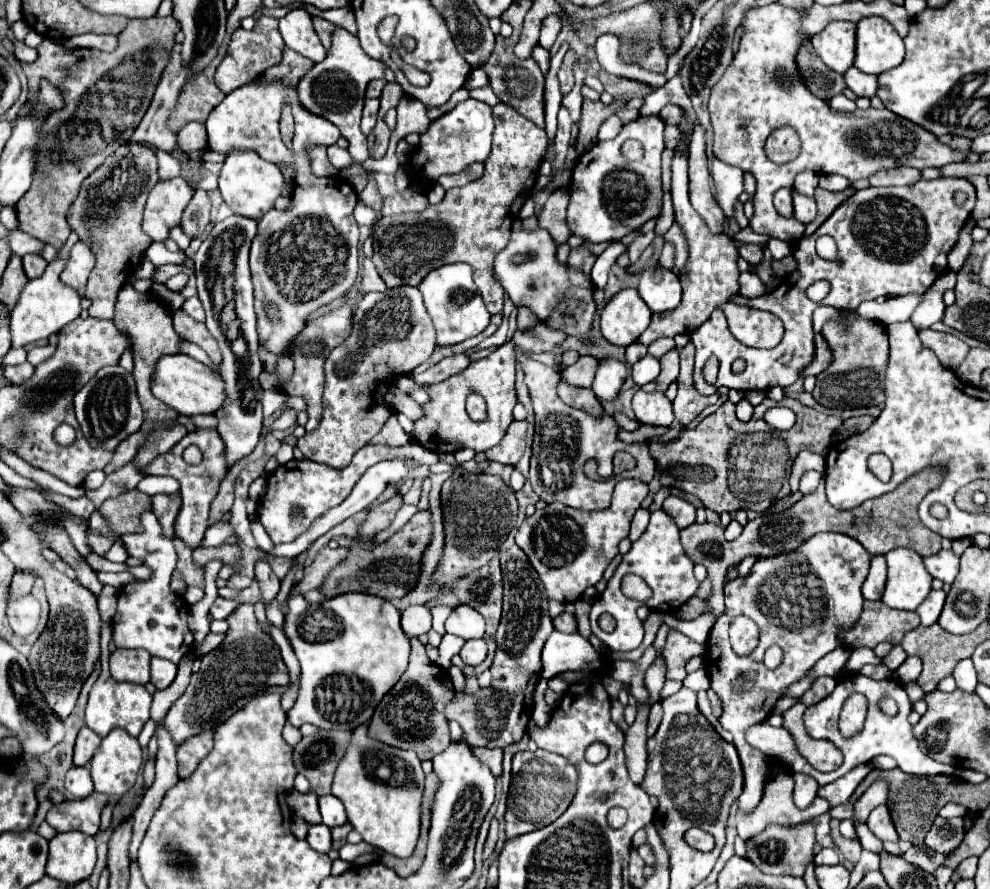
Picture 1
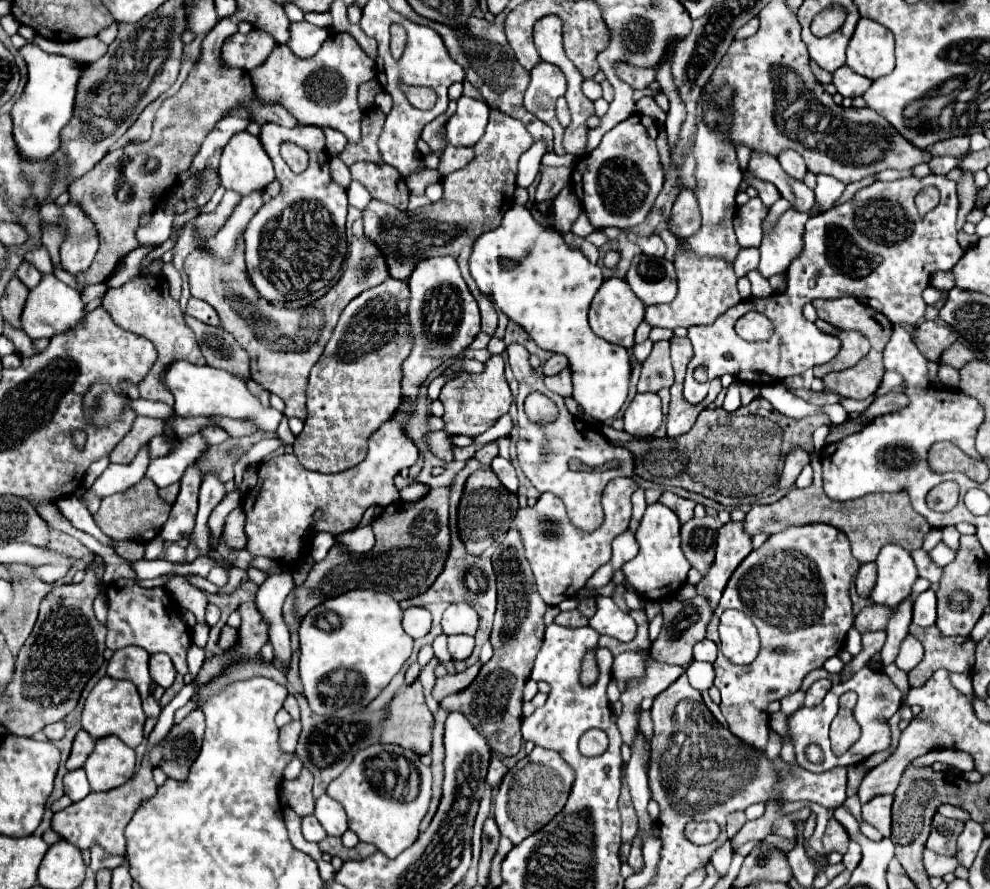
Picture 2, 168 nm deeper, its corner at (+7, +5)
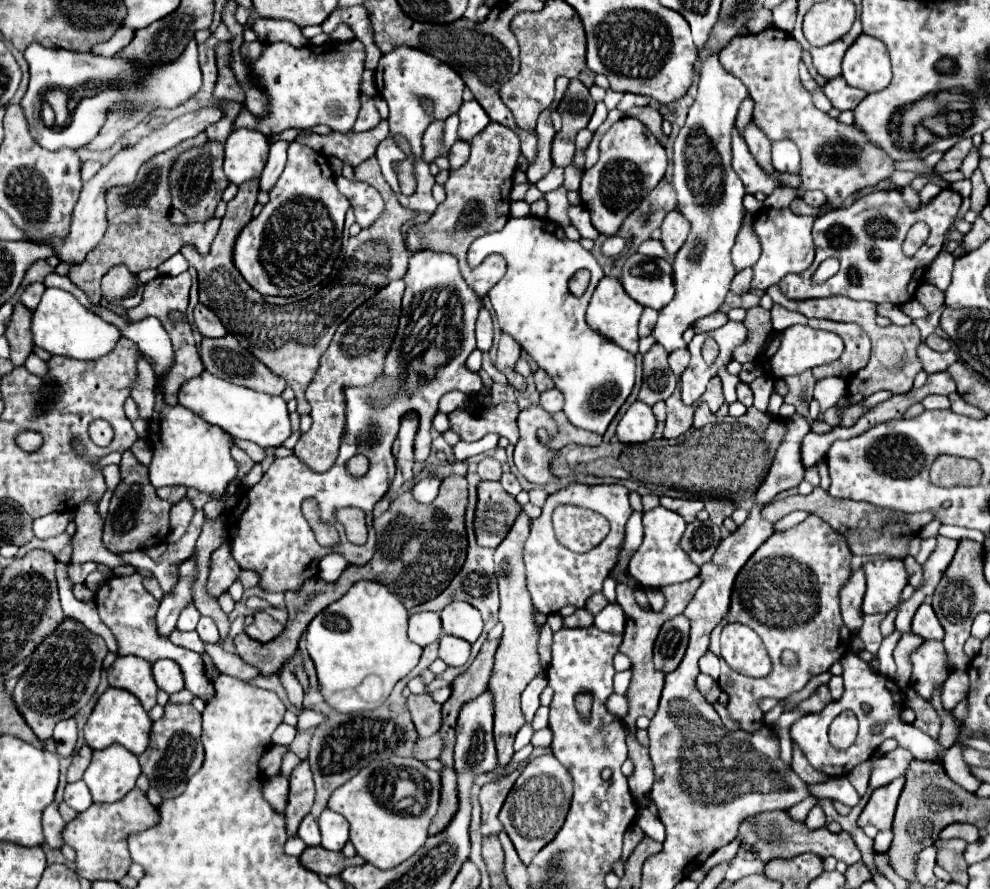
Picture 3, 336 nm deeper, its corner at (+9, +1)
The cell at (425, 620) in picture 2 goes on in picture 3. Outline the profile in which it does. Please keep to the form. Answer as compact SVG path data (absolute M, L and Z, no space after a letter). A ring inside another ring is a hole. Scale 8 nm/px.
M418 612L410 616L408 636L418 646L428 646L442 636L442 622L438 612Z

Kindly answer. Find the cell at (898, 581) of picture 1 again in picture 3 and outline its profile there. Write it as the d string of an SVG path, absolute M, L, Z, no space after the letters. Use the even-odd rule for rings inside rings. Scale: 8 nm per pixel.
M874 560L866 562L866 594L862 602L864 614L890 612L900 604L902 588L906 586L908 574L902 560Z

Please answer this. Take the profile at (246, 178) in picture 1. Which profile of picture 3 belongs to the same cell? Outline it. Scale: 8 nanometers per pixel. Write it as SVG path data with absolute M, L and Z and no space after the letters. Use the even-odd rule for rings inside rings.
M238 128L228 136L224 172L230 182L242 184L260 176L264 160L268 160L268 142L262 132Z

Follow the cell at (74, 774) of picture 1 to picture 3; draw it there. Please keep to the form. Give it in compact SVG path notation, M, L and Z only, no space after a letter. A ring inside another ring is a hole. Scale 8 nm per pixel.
M82 780L74 782L74 784L68 784L66 792L64 792L64 802L68 806L72 806L76 812L84 812L92 804L92 796L90 796L88 786Z

